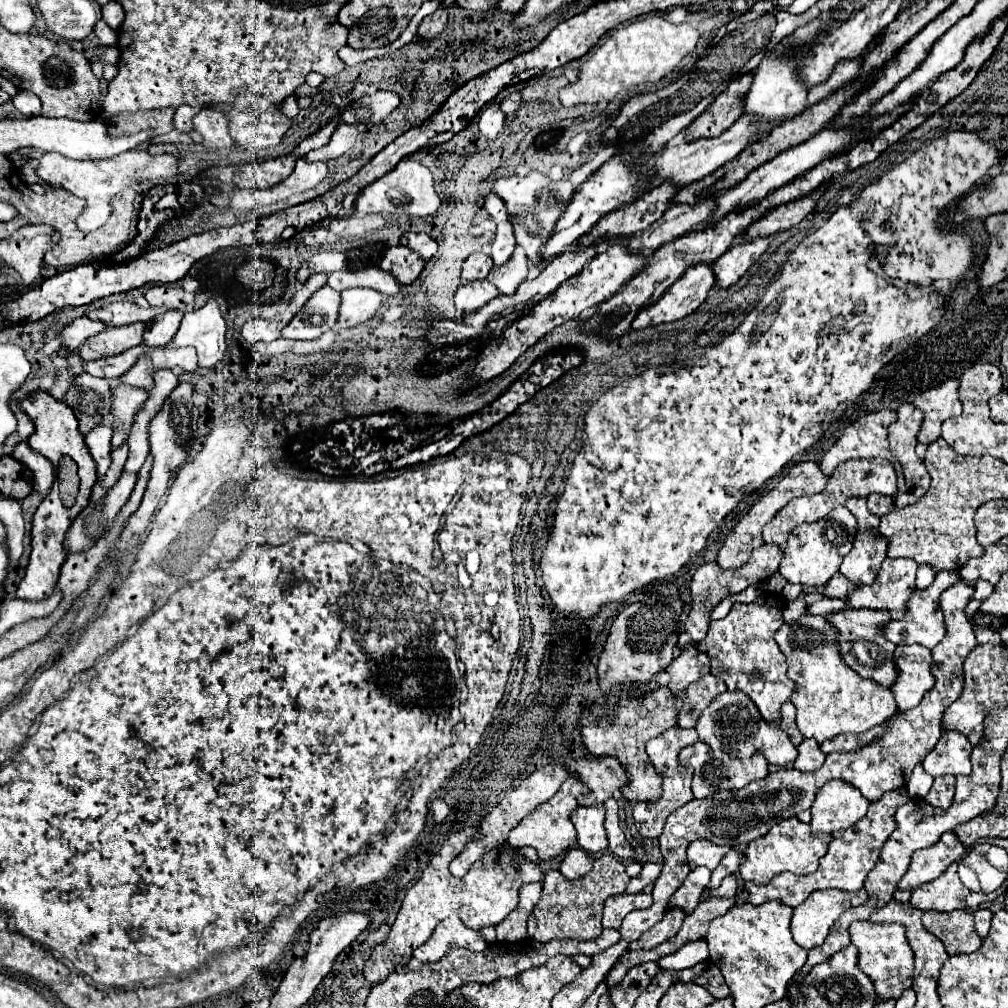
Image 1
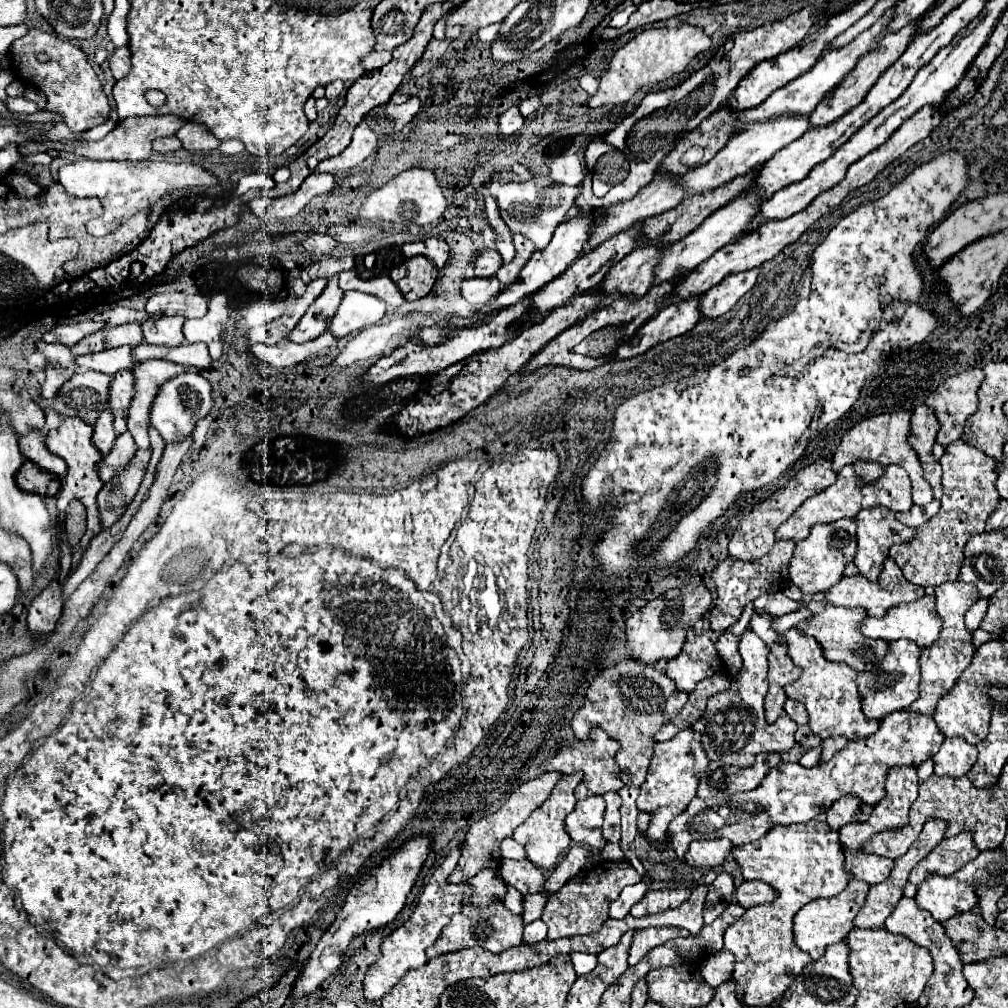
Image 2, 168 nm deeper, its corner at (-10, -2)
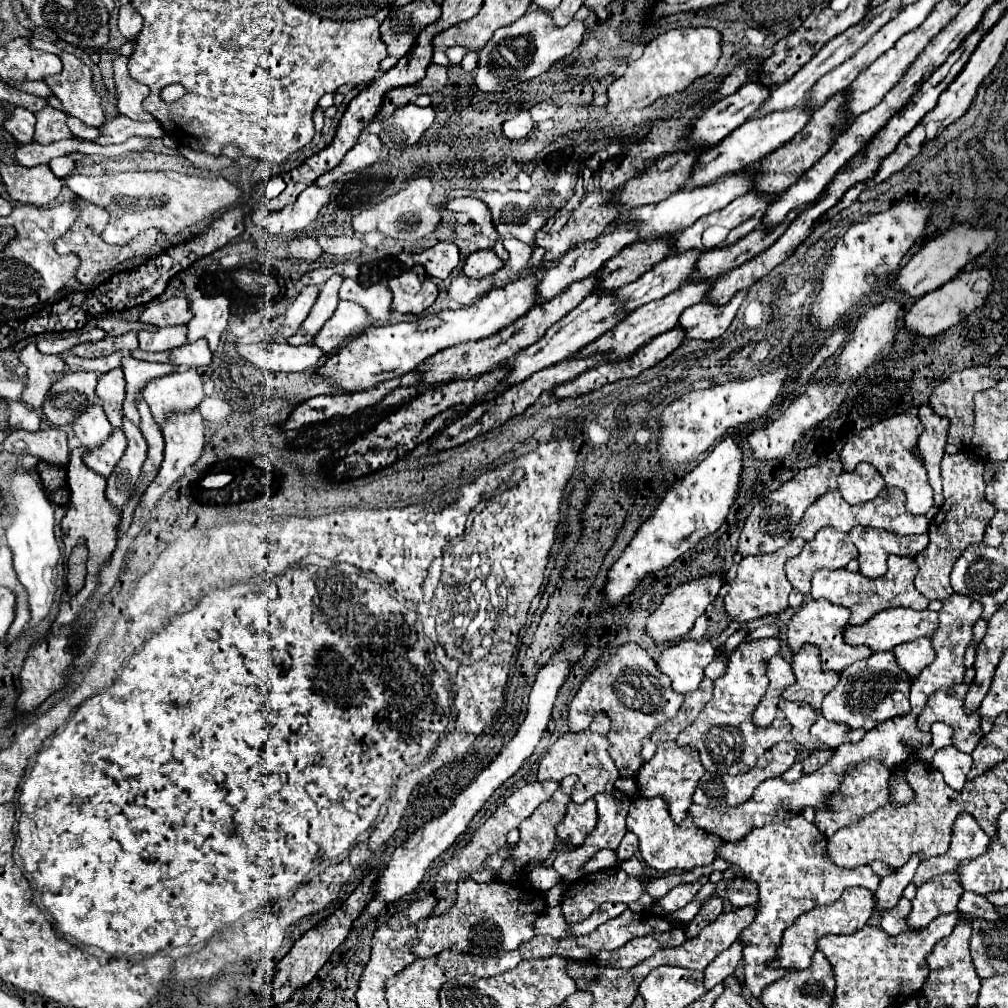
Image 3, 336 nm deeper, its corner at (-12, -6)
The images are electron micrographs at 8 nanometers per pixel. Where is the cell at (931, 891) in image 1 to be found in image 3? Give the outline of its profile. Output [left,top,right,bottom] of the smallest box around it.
[906,873,964,929]

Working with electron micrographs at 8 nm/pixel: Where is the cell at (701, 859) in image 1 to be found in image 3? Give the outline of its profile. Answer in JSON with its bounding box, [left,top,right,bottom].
[626,797,722,873]

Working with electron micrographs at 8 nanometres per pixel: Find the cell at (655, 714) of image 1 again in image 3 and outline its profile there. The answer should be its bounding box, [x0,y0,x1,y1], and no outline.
[570,643,684,779]

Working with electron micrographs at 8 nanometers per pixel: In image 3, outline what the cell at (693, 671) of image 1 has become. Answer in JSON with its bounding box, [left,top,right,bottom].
[658,639,716,693]

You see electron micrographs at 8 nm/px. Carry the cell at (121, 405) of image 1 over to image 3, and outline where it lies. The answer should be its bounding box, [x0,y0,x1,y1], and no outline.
[96,369,126,429]

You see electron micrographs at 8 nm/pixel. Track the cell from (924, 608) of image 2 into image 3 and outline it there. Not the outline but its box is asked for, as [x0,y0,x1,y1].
[844,607,938,651]

